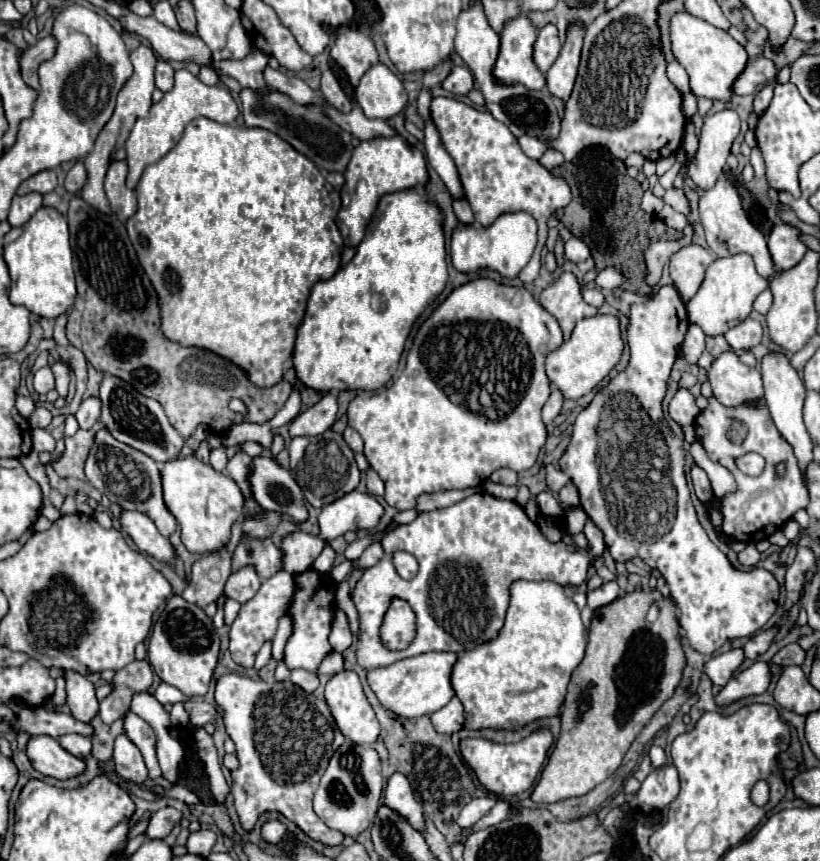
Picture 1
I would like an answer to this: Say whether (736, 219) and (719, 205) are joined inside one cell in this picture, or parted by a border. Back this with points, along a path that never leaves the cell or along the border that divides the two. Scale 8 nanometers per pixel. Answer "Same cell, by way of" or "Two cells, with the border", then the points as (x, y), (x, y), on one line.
Same cell, by way of (727, 215)

